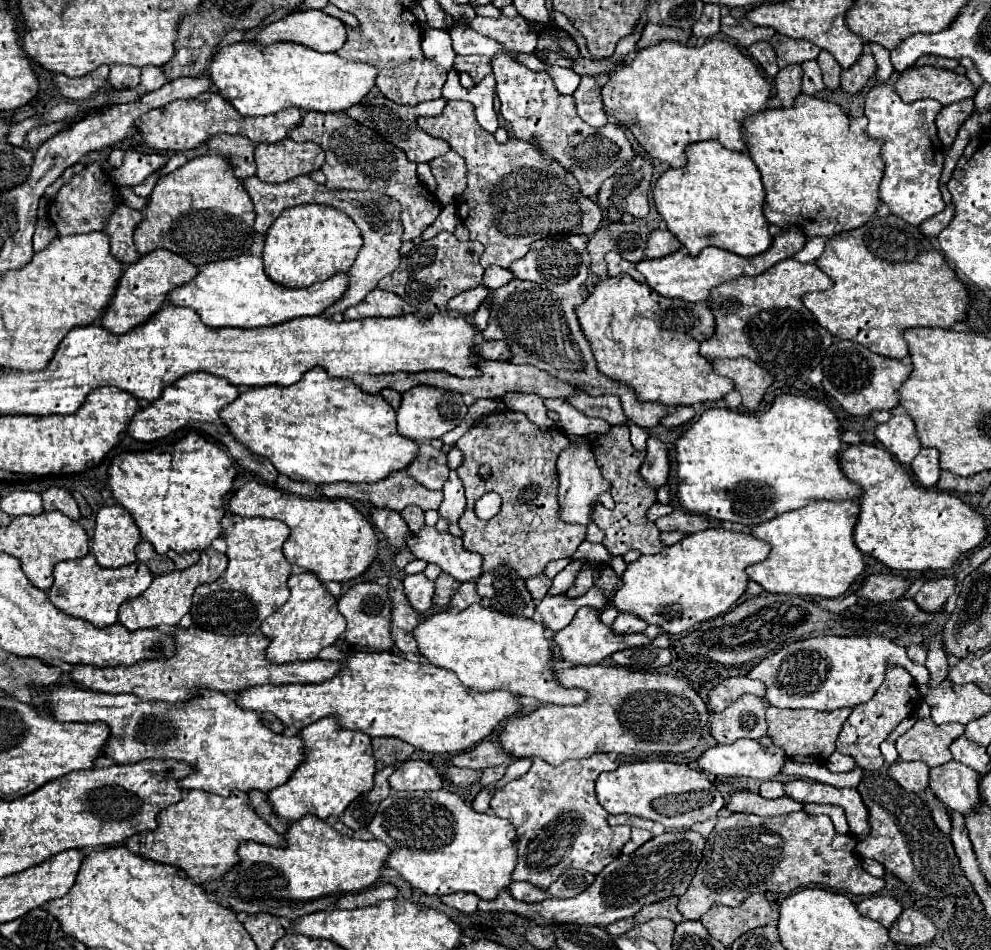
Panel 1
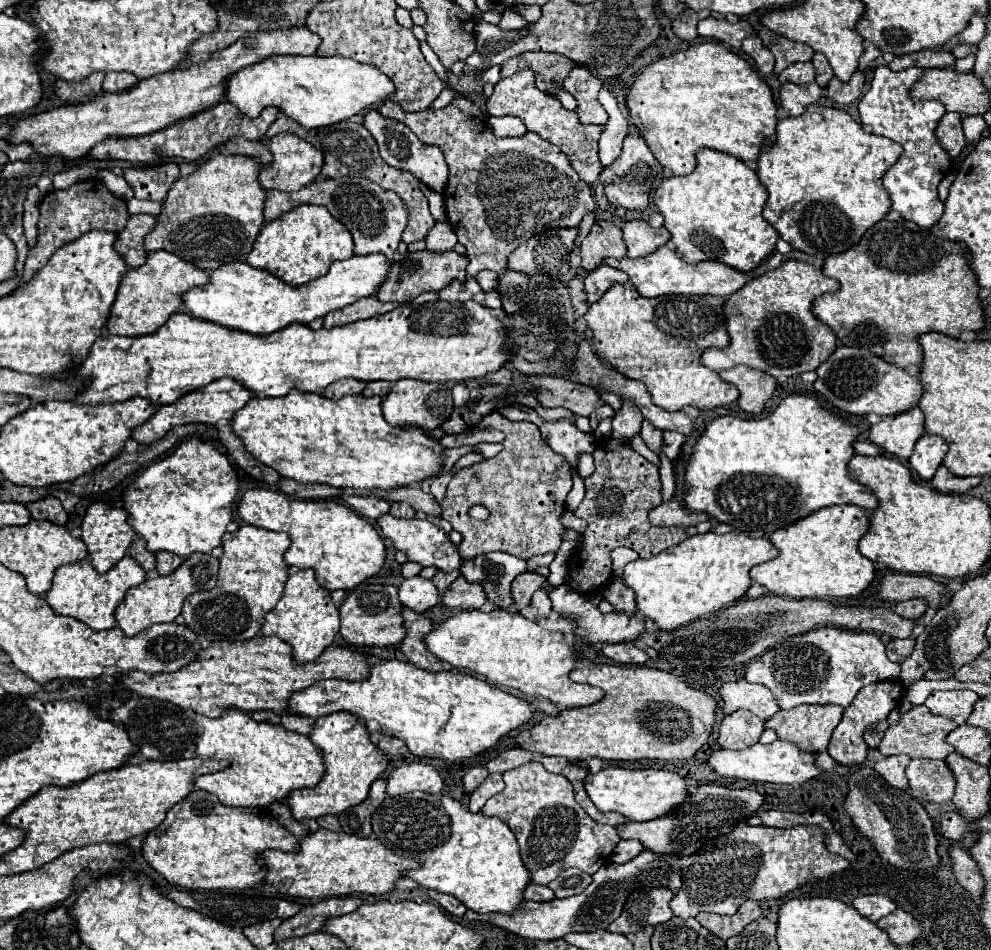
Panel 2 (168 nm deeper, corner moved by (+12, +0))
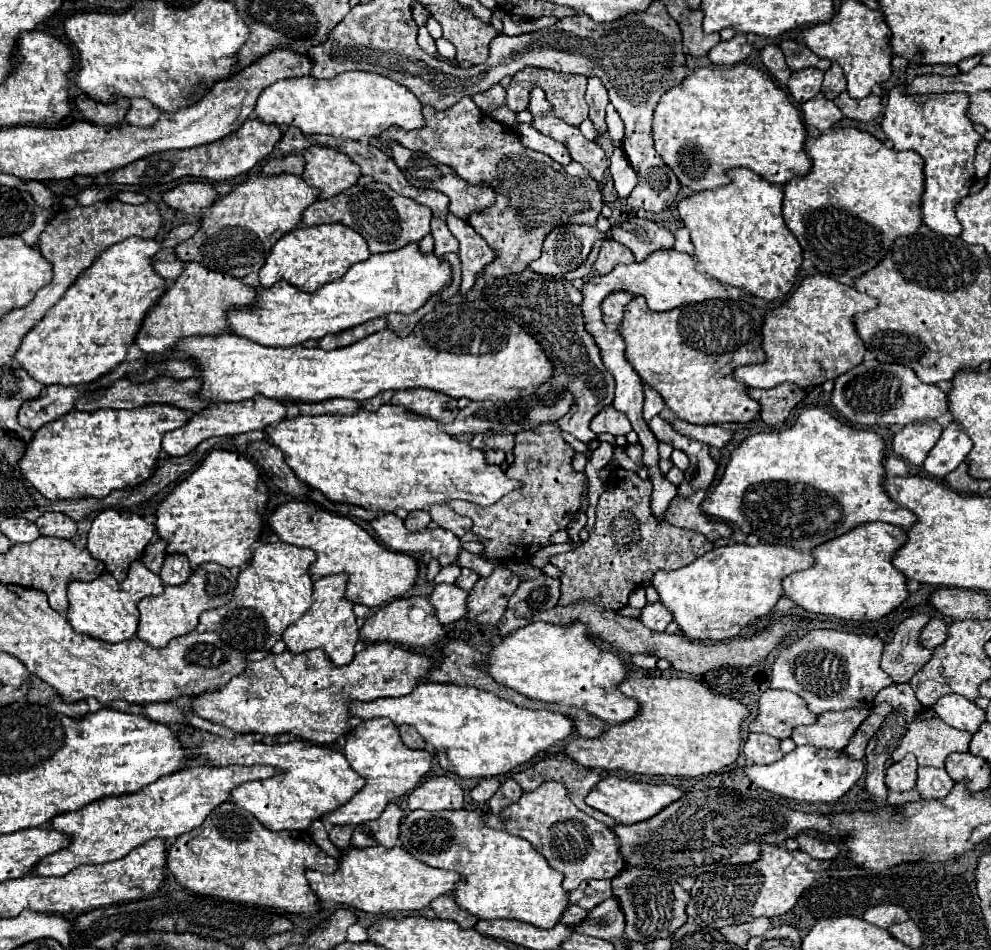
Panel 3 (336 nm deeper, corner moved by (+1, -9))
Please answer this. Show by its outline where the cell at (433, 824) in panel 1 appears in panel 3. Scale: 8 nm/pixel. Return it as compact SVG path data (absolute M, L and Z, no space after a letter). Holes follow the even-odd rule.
M414 810L400 824L400 842L420 862L460 872L466 882L456 886L454 900L478 918L512 918L548 930L562 920L564 910L570 906L562 888L564 876L550 868L544 856L526 840L484 826L476 812Z

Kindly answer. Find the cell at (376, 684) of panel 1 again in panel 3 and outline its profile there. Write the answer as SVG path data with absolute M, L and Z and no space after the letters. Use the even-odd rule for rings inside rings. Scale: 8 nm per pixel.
M424 682L414 688L412 694L402 698L380 698L374 702L352 702L350 712L356 718L390 718L394 724L412 724L426 740L426 748L436 754L440 766L452 774L462 778L492 778L498 774L508 774L514 768L530 762L536 754L548 750L556 742L572 736L574 720L566 714L548 712L548 710L528 710L516 706L508 700L498 698L492 692L484 692L472 686L456 686L456 684L436 684Z

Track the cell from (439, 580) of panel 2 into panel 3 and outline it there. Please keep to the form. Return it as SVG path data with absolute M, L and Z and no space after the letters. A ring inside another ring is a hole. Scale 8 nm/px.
M462 568L462 574L460 574L460 578L456 580L456 584L460 586L460 588L466 588L468 592L474 588L474 584L478 582L478 574L476 572L472 572L472 570L468 570L468 568Z

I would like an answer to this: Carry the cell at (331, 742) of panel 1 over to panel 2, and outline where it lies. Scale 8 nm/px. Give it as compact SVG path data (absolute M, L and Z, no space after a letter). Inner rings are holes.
M345 711L317 717L309 741L319 747L325 763L325 773L315 787L293 789L285 797L285 803L297 821L317 819L323 815L339 815L341 811L359 805L367 797L371 783L379 779L387 767L387 757L371 743L365 725Z

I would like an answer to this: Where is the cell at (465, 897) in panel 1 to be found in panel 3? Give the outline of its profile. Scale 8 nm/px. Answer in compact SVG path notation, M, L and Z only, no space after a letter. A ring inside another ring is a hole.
M440 896L440 898L436 898L436 900L430 904L430 908L436 912L436 918L454 920L454 922L458 922L462 928L474 928L476 922L478 922L478 918L472 916L472 914L468 914L466 910L462 910L452 896Z

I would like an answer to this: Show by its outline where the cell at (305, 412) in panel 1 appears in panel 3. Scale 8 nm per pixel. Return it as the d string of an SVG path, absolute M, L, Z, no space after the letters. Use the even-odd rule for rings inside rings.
M382 404L374 412L358 410L350 416L284 418L280 424L266 428L266 434L268 440L284 452L286 464L304 484L320 490L332 502L354 504L374 512L394 512L396 508L404 508L408 512L428 510L430 506L444 504L448 500L466 500L478 506L490 506L508 492L520 488L520 482L510 480L500 466L490 464L482 450L456 440L446 434L436 420L416 416L404 406Z

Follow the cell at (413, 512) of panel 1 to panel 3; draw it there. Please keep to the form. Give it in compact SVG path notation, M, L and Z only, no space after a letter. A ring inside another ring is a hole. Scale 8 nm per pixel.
M424 510L424 512L410 512L404 524L408 530L422 530L428 526L428 522L430 522L430 514Z

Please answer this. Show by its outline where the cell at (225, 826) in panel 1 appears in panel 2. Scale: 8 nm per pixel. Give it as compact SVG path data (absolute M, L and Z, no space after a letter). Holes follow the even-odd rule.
M193 789L187 799L179 801L167 811L165 821L157 829L145 835L141 855L171 885L179 885L183 889L247 889L263 881L263 869L257 859L265 849L295 851L299 849L299 839L283 829L265 809L227 807L215 795Z

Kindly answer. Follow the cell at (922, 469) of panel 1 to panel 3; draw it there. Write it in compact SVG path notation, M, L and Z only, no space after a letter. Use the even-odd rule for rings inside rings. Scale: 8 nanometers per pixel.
M950 420L938 444L930 450L928 458L924 460L924 468L936 478L944 478L948 472L960 466L960 462L964 462L970 450L972 450L970 436L964 432L960 422Z

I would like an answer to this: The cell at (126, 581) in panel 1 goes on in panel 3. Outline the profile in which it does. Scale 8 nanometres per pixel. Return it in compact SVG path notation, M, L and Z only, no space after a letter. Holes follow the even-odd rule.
M136 560L126 580L118 582L112 574L104 572L94 582L72 582L68 586L68 620L72 628L80 634L86 634L90 638L102 640L102 642L124 642L130 640L136 634L138 628L138 602L146 596L156 596L164 590L164 584L158 574L150 572L140 560Z

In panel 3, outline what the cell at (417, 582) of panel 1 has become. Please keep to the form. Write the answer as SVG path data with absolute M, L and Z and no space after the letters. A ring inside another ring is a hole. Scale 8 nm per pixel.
M438 584L430 596L430 602L436 608L436 618L442 624L450 624L466 616L466 598L468 592L456 584Z

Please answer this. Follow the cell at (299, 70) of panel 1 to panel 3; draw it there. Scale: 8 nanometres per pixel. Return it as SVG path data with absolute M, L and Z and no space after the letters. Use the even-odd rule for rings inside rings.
M344 72L332 80L312 80L310 76L282 80L266 88L256 104L256 116L268 124L296 126L304 134L328 134L336 138L380 136L390 126L420 130L426 126L420 100L398 82L368 72Z

